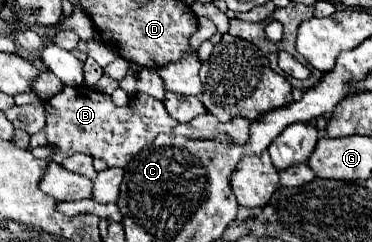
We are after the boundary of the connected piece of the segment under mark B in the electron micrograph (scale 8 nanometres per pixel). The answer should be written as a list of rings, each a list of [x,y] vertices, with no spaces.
[[[88,85],[64,87],[58,95],[46,101],[46,127],[30,137],[30,147],[50,147],[52,161],[62,163],[62,159],[74,153],[86,153],[96,159],[104,159],[108,167],[126,167],[128,161],[150,145],[156,135],[184,135],[188,139],[214,139],[218,135],[218,119],[212,113],[194,117],[190,123],[174,121],[164,103],[146,93],[136,93],[130,97],[126,107],[116,107],[110,95],[104,95]]]

